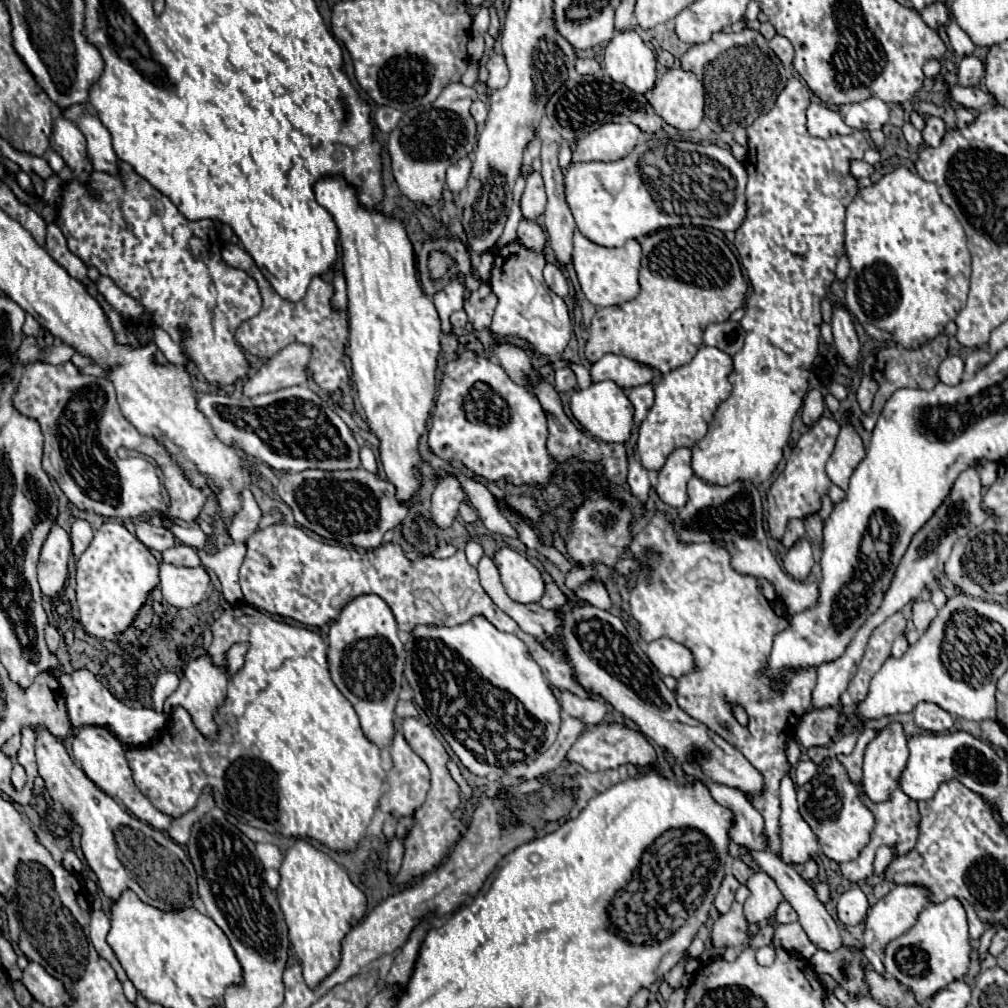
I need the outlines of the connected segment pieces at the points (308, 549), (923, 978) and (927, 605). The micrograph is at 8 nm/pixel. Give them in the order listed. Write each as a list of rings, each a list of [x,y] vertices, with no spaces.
[[[247,492],[245,506],[231,522],[231,538],[247,542],[247,554],[241,564],[239,584],[249,604],[263,608],[271,614],[293,618],[305,626],[323,626],[333,622],[341,608],[355,596],[377,594],[381,596],[395,614],[399,630],[413,630],[417,624],[425,626],[457,626],[469,618],[481,614],[495,628],[511,632],[525,642],[533,660],[541,666],[547,682],[561,692],[571,692],[579,698],[601,698],[579,686],[575,670],[563,646],[549,650],[535,636],[525,634],[513,618],[495,606],[487,592],[479,584],[477,570],[467,562],[465,552],[457,550],[451,558],[435,560],[421,558],[411,562],[399,544],[385,542],[375,550],[357,552],[355,548],[335,546],[307,536],[299,526],[279,524],[265,530],[257,530],[259,508]]]
[[[957,898],[941,904],[927,904],[919,914],[915,926],[903,936],[895,938],[883,952],[883,964],[889,976],[915,992],[919,1004],[943,990],[953,980],[961,980],[969,970],[969,932],[967,916]]]
[[[915,602],[913,604],[913,622],[915,622],[915,628],[919,632],[927,630],[927,626],[933,622],[937,610],[933,606],[933,602]]]

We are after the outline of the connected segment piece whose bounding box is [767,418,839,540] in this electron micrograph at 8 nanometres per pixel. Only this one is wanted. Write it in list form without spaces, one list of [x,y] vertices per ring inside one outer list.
[[[819,418],[809,428],[809,432],[805,432],[797,440],[797,444],[795,444],[795,448],[793,448],[793,452],[791,452],[791,456],[789,456],[785,468],[783,468],[783,472],[779,474],[779,478],[773,482],[773,486],[767,492],[767,506],[769,506],[767,508],[769,510],[767,524],[769,524],[769,534],[775,540],[783,538],[783,532],[785,532],[787,522],[791,518],[801,518],[803,520],[803,518],[819,512],[821,498],[831,488],[831,480],[825,474],[825,464],[827,464],[827,460],[829,460],[829,456],[831,456],[831,452],[835,448],[837,434],[839,434],[837,420]]]

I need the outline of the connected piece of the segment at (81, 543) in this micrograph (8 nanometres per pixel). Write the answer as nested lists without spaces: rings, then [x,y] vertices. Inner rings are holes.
[[[75,520],[71,524],[71,532],[69,534],[72,543],[72,553],[77,560],[79,556],[87,550],[87,546],[91,544],[91,538],[93,538],[93,528],[87,520]]]

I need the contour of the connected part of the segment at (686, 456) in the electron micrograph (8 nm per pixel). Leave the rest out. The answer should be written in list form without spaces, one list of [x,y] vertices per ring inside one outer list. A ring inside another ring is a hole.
[[[689,448],[673,450],[657,474],[655,486],[657,496],[673,508],[683,508],[687,502],[687,482],[691,476],[693,476],[691,450]]]

